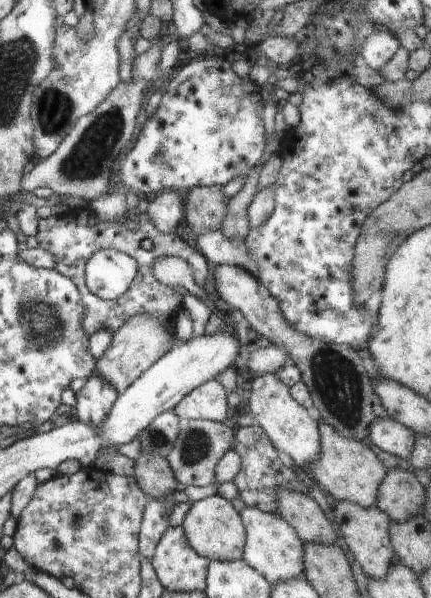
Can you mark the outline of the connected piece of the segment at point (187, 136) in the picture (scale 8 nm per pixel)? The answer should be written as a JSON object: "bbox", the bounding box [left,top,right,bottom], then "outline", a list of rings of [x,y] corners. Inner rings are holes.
{"bbox":[116,58,266,196],"outline":[[[205,58],[186,64],[177,72],[160,100],[156,111],[149,115],[138,139],[129,153],[123,155],[116,172],[127,189],[154,196],[167,190],[186,192],[199,186],[223,186],[249,172],[266,159],[263,102],[257,84],[250,78],[241,79],[231,69],[231,60]]]}

